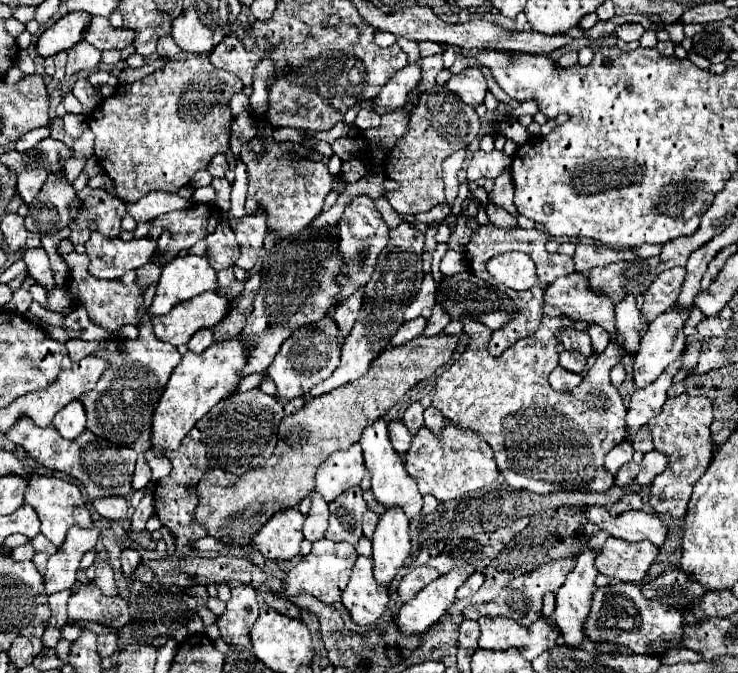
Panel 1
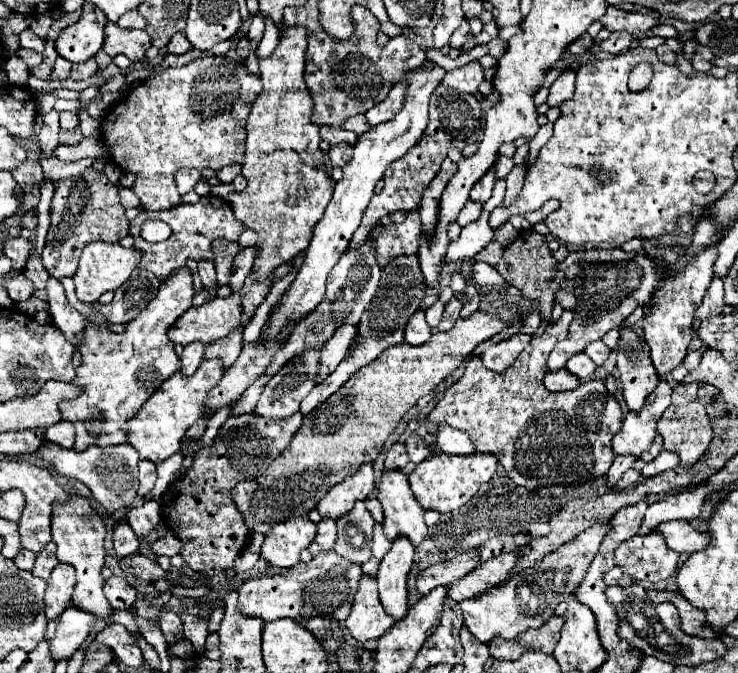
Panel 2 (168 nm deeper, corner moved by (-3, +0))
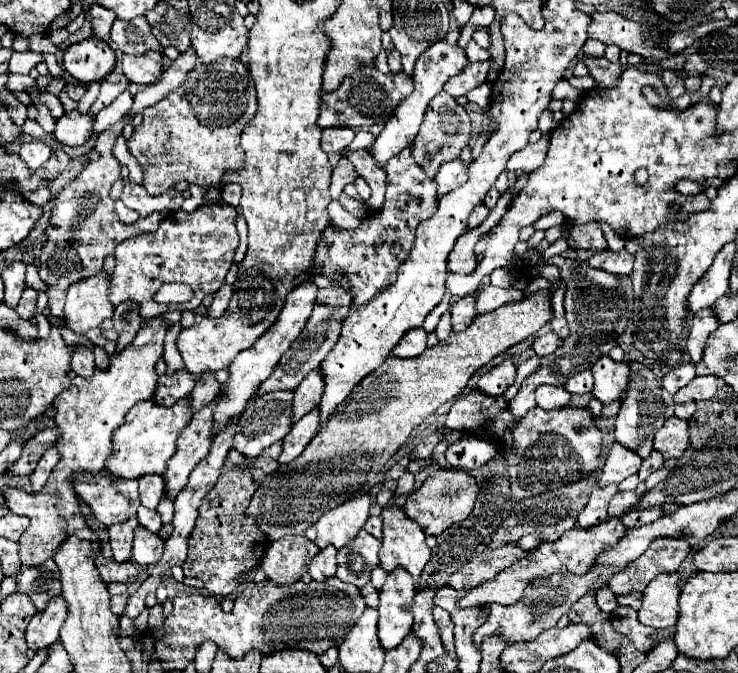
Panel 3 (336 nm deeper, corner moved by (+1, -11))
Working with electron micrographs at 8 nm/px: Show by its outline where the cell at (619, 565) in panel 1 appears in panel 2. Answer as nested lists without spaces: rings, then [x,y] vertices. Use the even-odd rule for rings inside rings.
[[[659,532],[633,536],[615,550],[615,564],[637,582],[661,582],[677,570],[679,554],[667,548]]]

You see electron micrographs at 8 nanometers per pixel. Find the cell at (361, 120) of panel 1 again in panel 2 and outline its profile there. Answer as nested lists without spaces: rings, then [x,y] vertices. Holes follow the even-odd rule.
[[[357,114],[357,116],[353,116],[353,118],[349,118],[341,128],[345,128],[345,130],[351,130],[351,132],[355,132],[357,136],[361,136],[363,132],[367,132],[369,128],[371,128],[371,124],[367,122],[367,118],[365,118],[365,114]]]

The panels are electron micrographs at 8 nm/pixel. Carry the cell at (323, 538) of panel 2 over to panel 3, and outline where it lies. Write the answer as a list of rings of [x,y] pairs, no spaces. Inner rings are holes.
[[[325,547],[325,549],[319,551],[319,555],[315,555],[311,559],[309,575],[311,575],[313,581],[325,581],[325,579],[335,575],[335,569],[337,569],[335,555],[337,555],[335,547]]]

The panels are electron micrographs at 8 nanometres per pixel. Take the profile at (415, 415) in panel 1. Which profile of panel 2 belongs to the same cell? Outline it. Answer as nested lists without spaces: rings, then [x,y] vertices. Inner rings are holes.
[[[415,432],[407,438],[405,448],[407,448],[407,454],[409,454],[409,458],[411,458],[413,464],[419,464],[421,460],[425,460],[433,452],[433,446],[427,444],[425,438],[419,436],[419,434],[415,434]]]

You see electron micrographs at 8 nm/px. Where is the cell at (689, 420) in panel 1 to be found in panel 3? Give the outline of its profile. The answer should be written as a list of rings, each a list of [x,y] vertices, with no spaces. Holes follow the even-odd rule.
[[[669,417],[655,435],[655,449],[665,459],[679,459],[689,445],[689,425],[683,419]]]

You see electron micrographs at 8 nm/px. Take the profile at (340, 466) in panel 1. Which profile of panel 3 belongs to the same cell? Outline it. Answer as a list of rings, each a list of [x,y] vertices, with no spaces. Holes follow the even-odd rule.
[[[361,495],[351,501],[345,501],[341,507],[335,507],[333,511],[327,511],[315,523],[317,527],[315,545],[319,549],[327,545],[343,549],[345,545],[349,545],[369,519],[369,503],[371,495]]]

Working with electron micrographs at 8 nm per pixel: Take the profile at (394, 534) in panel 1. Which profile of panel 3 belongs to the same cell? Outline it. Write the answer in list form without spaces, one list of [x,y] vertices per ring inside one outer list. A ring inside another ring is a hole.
[[[393,571],[379,593],[379,643],[383,651],[395,649],[413,627],[413,605],[415,585],[407,571]]]

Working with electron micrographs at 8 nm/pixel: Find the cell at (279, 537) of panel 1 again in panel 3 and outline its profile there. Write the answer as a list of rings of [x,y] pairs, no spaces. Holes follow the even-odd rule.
[[[303,535],[271,541],[261,559],[261,569],[273,583],[291,585],[307,573],[307,565],[317,553],[319,547]]]

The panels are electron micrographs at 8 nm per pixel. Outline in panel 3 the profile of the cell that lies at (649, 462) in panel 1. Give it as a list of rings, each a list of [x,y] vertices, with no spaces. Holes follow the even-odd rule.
[[[661,467],[661,469],[653,471],[653,473],[649,475],[649,479],[645,481],[645,487],[647,487],[647,489],[653,489],[657,483],[665,481],[665,479],[667,479],[667,475],[669,475],[669,469],[667,469],[667,467]]]

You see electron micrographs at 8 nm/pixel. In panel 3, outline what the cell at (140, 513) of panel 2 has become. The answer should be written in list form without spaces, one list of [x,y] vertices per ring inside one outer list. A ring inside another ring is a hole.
[[[137,527],[133,540],[133,555],[131,561],[139,565],[153,565],[161,559],[164,550],[164,541],[157,535],[149,533],[143,527]]]

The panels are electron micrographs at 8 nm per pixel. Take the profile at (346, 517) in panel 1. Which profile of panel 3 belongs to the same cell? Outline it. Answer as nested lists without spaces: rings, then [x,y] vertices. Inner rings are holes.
[[[367,531],[337,553],[337,579],[363,587],[371,581],[371,571],[379,565],[379,547],[381,541],[373,539]]]

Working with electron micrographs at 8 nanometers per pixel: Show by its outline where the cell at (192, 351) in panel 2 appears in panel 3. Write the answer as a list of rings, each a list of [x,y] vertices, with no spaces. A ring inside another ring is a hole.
[[[181,369],[175,375],[161,375],[157,383],[157,391],[153,395],[153,403],[161,405],[173,405],[179,399],[185,399],[193,389],[193,377],[189,371]]]

